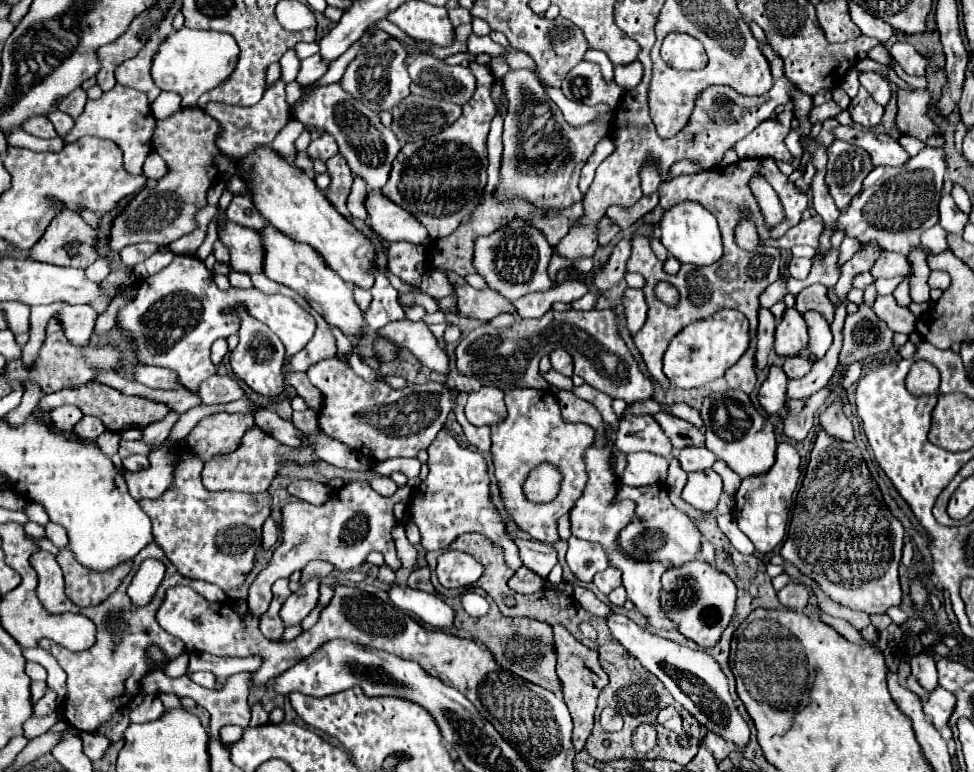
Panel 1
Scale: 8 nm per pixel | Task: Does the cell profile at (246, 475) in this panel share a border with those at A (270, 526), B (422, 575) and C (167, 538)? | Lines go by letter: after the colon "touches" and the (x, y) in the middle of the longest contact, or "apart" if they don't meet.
A: apart
B: apart
C: touches (225, 490)

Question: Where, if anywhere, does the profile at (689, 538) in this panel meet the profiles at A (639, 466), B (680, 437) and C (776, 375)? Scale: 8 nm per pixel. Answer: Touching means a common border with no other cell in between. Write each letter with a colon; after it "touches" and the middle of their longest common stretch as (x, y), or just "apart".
A: touches (640, 486)
B: apart
C: apart

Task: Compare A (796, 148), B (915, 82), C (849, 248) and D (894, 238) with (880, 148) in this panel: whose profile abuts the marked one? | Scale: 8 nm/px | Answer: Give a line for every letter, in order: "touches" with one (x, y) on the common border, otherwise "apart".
A: apart
B: apart
C: apart
D: touches (894, 166)

